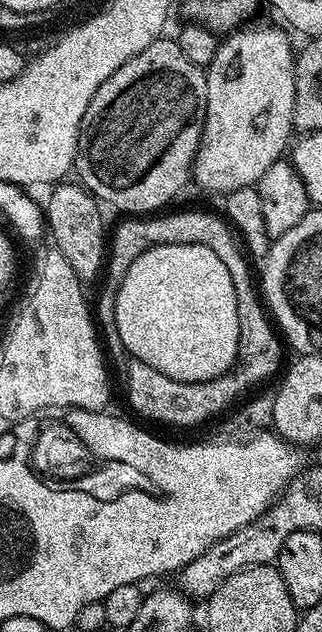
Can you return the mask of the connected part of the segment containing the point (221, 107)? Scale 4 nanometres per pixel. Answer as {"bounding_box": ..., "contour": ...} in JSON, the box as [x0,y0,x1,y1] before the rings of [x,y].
{"bounding_box":[190,25,296,193],"contour":[[[248,25],[239,31],[231,32],[231,34],[221,42],[218,53],[214,57],[212,64],[206,68],[206,74],[208,77],[206,117],[204,118],[204,128],[202,129],[200,146],[196,149],[196,158],[192,160],[190,175],[194,180],[194,183],[197,183],[200,187],[205,187],[208,191],[227,193],[234,189],[242,189],[243,187],[251,187],[255,185],[262,177],[262,173],[266,173],[266,169],[270,169],[270,165],[281,162],[283,155],[280,154],[282,154],[284,150],[284,154],[289,150],[290,140],[294,135],[292,118],[294,117],[294,73],[296,72],[296,55],[294,54],[294,47],[292,51],[291,41],[288,40],[289,32],[285,30],[283,26],[280,26],[281,28],[256,26],[257,25]]]}

